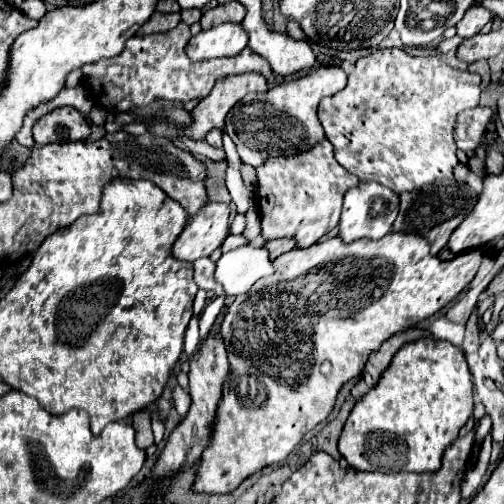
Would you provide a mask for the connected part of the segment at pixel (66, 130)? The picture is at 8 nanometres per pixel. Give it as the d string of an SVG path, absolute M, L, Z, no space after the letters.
M61 106L41 116L33 126L35 144L77 142L89 136L87 118L73 106Z

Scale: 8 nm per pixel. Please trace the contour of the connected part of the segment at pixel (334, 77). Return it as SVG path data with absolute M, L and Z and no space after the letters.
M319 66L307 76L283 82L265 94L249 94L237 102L225 120L225 132L237 146L241 162L251 166L261 166L269 156L295 156L313 148L325 138L323 126L317 118L317 106L321 98L333 96L347 84L347 74L337 66Z

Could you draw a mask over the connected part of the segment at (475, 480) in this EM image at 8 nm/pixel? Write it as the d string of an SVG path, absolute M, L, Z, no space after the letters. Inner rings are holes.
M487 434L487 438L481 442L481 450L477 454L475 466L463 476L463 482L461 482L461 496L463 498L471 498L477 492L481 478L483 478L487 464L489 464L489 454L491 454L491 434Z

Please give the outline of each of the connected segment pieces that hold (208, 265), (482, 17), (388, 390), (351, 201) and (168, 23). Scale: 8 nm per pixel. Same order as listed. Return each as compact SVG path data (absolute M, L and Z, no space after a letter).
M201 258L195 264L195 282L201 290L213 290L217 296L223 294L221 284L215 280L215 262L211 262L211 258Z
M473 4L473 8L469 8L469 12L465 12L465 16L461 18L461 24L457 24L457 36L471 38L471 36L479 34L479 30L489 20L491 20L491 12L487 8L483 8L481 4Z
M421 338L405 344L383 372L379 384L353 406L339 438L339 452L351 468L367 472L435 472L443 452L457 440L461 426L473 414L473 380L463 350L445 340Z
M361 182L359 186L351 188L345 194L345 204L343 204L343 214L339 222L339 236L343 242L353 242L359 238L369 238L369 240L379 240L385 234L389 234L391 224L395 222L399 212L399 196L393 194L389 188L377 184L377 182Z
M155 12L145 24L143 28L137 32L141 36L145 34L155 34L155 32L169 32L173 26L177 26L181 22L181 14L161 14L161 12Z

